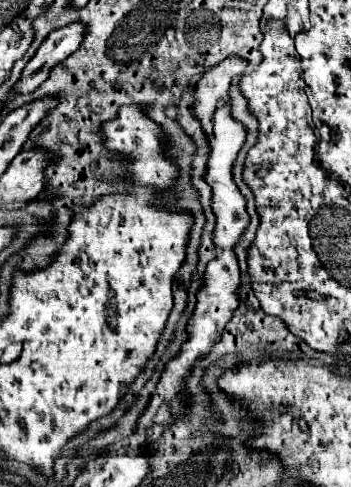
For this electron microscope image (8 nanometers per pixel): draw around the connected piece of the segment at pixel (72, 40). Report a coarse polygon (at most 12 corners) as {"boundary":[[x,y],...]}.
{"boundary":[[86,25],[54,29],[26,65],[16,91],[30,93],[80,47]]}

